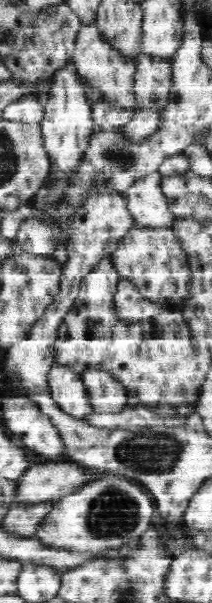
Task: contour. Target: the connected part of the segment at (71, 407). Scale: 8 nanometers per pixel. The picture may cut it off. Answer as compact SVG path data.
M53 364L49 385L52 397L62 411L78 419L87 419L97 414L89 389L76 369L70 368L69 365Z

